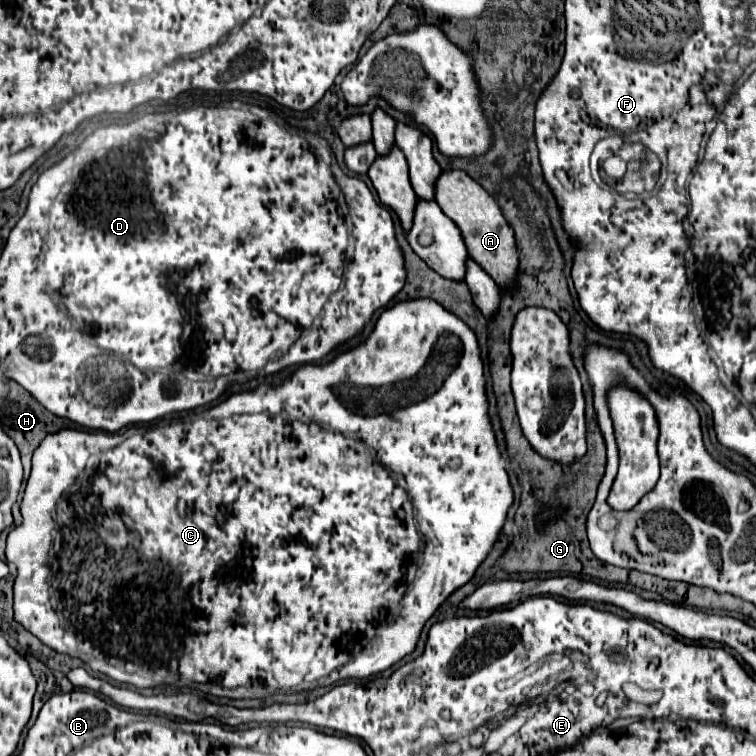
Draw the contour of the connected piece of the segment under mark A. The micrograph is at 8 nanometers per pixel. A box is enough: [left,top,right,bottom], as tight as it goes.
[435,170,517,284]

